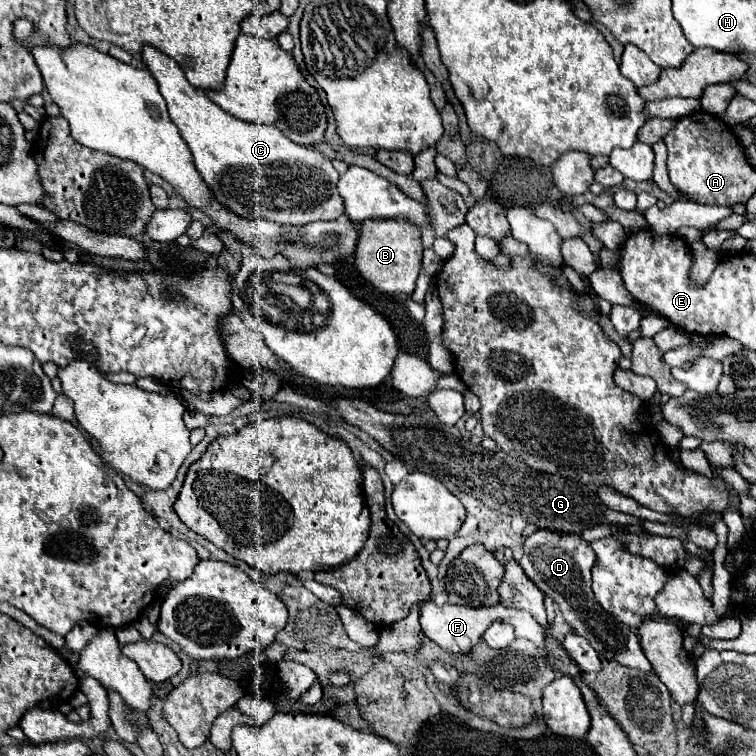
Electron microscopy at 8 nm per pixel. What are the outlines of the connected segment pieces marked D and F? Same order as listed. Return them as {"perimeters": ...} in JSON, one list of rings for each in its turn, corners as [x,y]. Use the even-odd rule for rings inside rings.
{"perimeters":[[[[536,530],[532,536],[526,538],[520,566],[524,568],[526,576],[558,604],[564,620],[572,626],[572,630],[584,636],[600,656],[604,656],[606,660],[616,660],[618,664],[624,664],[628,668],[650,672],[652,664],[648,662],[648,658],[640,648],[638,634],[630,626],[620,624],[616,616],[610,616],[608,612],[604,612],[604,608],[600,608],[600,604],[596,604],[590,586],[592,584],[590,570],[594,562],[596,562],[596,554],[590,542],[586,542],[580,534]]],[[[426,600],[420,608],[420,624],[422,624],[422,632],[434,640],[442,650],[446,652],[452,652],[452,654],[460,654],[460,652],[468,652],[480,638],[482,634],[488,630],[488,626],[496,620],[502,620],[502,622],[510,622],[516,626],[518,630],[518,636],[524,636],[524,638],[530,638],[532,642],[538,642],[538,644],[544,644],[544,636],[546,636],[546,628],[542,628],[536,620],[522,612],[522,610],[516,610],[516,608],[504,608],[502,604],[496,604],[496,606],[482,606],[482,608],[470,608],[470,606],[454,606],[454,604],[442,604],[442,606],[436,606],[432,600]]]]}

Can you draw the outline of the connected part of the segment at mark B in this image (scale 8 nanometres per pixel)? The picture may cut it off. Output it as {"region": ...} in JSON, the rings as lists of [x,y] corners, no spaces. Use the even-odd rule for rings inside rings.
{"region":[[[370,218],[360,226],[356,246],[356,268],[358,272],[384,294],[412,294],[416,278],[422,268],[422,232],[410,220],[398,218]]]}

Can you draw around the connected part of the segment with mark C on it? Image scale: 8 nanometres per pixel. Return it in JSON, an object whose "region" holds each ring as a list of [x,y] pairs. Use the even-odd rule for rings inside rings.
{"region":[[[144,46],[142,60],[146,68],[150,70],[150,74],[156,78],[160,92],[166,98],[170,118],[178,126],[182,138],[188,142],[200,176],[204,178],[204,182],[210,186],[210,190],[220,198],[220,202],[228,210],[244,218],[266,218],[278,224],[296,224],[296,226],[316,222],[316,220],[334,220],[344,214],[344,204],[336,188],[340,174],[334,170],[332,162],[324,154],[320,154],[314,148],[294,144],[276,126],[244,122],[244,120],[230,116],[220,106],[216,106],[206,96],[204,90],[194,88],[186,80],[180,66],[172,58],[158,52],[156,48]]]}

